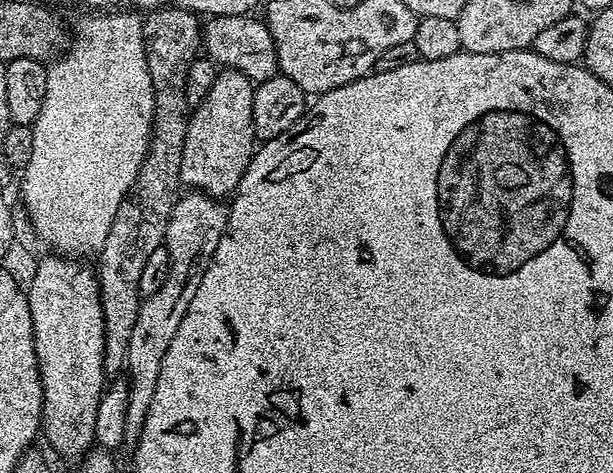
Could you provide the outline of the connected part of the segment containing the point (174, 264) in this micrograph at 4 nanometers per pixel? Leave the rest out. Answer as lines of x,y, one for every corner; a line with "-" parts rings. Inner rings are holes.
194,190
181,194
170,213
163,246
163,250
168,251
166,254
168,275
160,291
141,302
134,333
130,333
130,349
126,364
130,401
126,405
125,444
135,444
140,438
146,413
150,413
150,401
154,401
154,393
158,389
162,357
166,357
166,349
170,349
170,341
174,341
174,333
178,333
178,325
182,325
182,317
186,317
186,309
190,309
194,293
198,293
202,273
206,273
214,257
214,249
218,249
218,241
226,229
227,220
228,207
223,202
205,195
202,191

